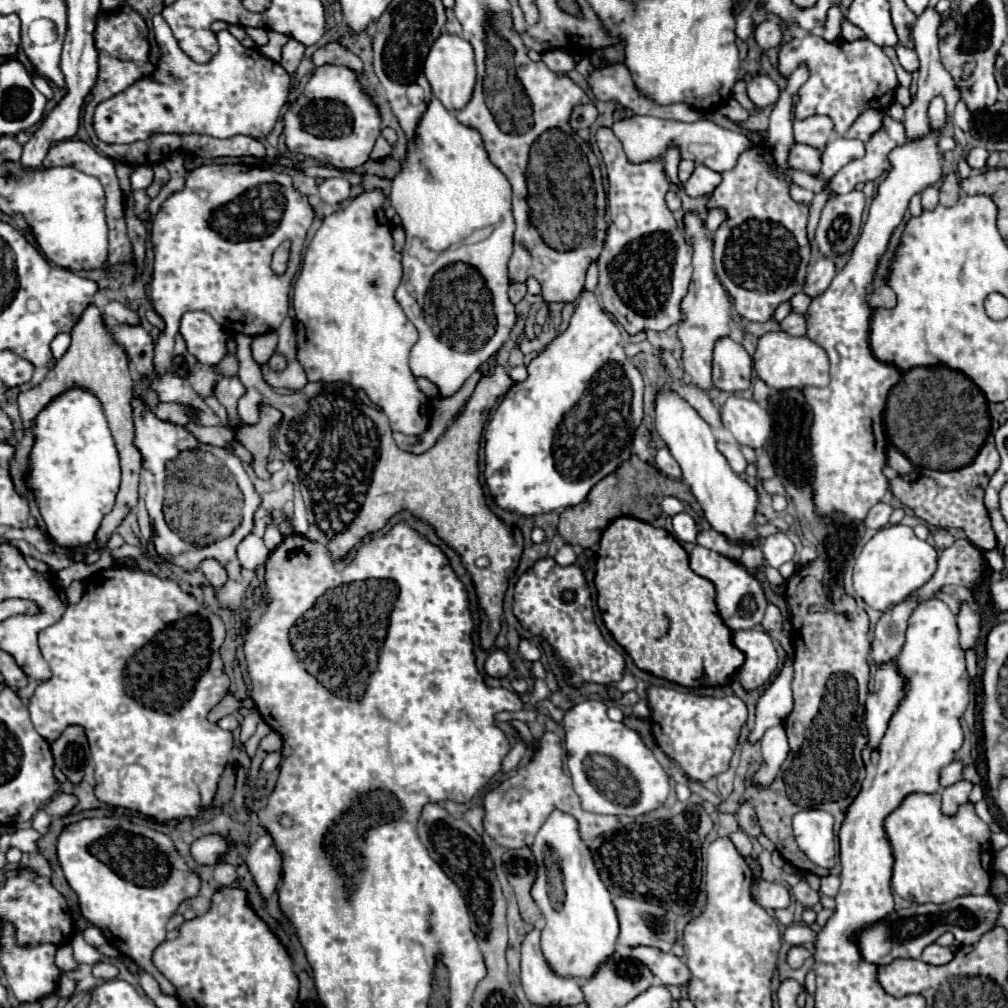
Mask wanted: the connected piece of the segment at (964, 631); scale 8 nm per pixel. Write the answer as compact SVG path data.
M962 604L960 606L960 612L958 612L958 628L960 628L960 646L964 650L978 644L980 616L978 616L978 612L972 612L968 604Z

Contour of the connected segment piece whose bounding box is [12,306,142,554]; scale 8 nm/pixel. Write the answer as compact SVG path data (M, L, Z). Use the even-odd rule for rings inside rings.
M88 306L84 310L80 322L72 330L72 344L70 344L68 352L56 362L56 366L52 370L48 370L48 374L42 380L42 384L36 386L36 388L30 388L30 390L26 390L26 392L22 392L18 396L18 406L20 406L20 414L22 414L22 422L24 422L24 438L18 444L18 452L16 452L16 458L14 458L16 466L12 462L12 476L16 474L14 476L16 490L22 496L28 498L29 504L32 503L32 515L37 516L39 510L35 508L34 496L27 490L24 477L30 469L30 458L28 456L30 456L32 446L34 446L34 432L32 432L34 420L40 414L40 410L44 410L54 398L58 398L60 394L64 394L68 390L74 390L74 388L92 392L102 402L102 408L104 408L110 432L112 432L114 442L116 442L116 450L120 454L120 464L122 464L122 484L120 484L120 490L116 494L116 506L114 506L114 510L108 516L104 516L102 526L100 526L100 530L96 534L98 552L106 554L104 548L106 548L110 536L122 524L122 520L130 514L130 510L138 504L138 478L140 478L140 468L142 468L142 456L140 456L138 448L132 444L134 424L132 424L130 400L132 400L134 382L132 382L132 376L130 376L130 370L128 370L128 358L126 358L124 350L114 344L112 336L104 328L104 318L102 318L102 314L100 314L100 310L96 306Z

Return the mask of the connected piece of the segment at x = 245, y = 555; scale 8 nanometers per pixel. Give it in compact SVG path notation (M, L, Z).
M248 534L240 544L238 544L238 560L240 566L246 570L256 570L266 564L270 556L270 550L264 546L264 540L256 534Z

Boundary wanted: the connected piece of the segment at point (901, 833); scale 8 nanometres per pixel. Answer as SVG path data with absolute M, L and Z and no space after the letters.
M940 792L912 794L884 824L894 850L892 886L896 894L916 904L944 904L966 894L992 894L992 846L988 846L992 832L988 824L978 818L972 802L962 804L954 816L944 814L940 804Z

